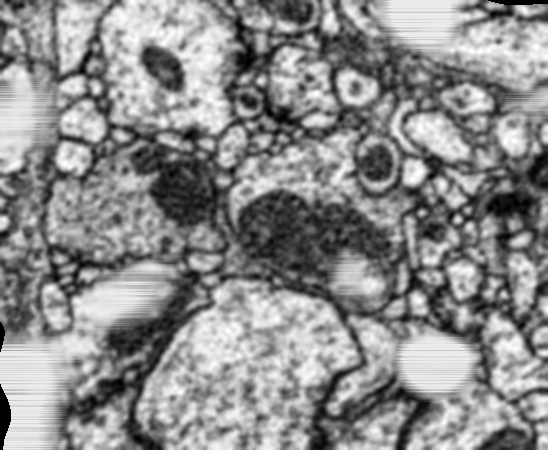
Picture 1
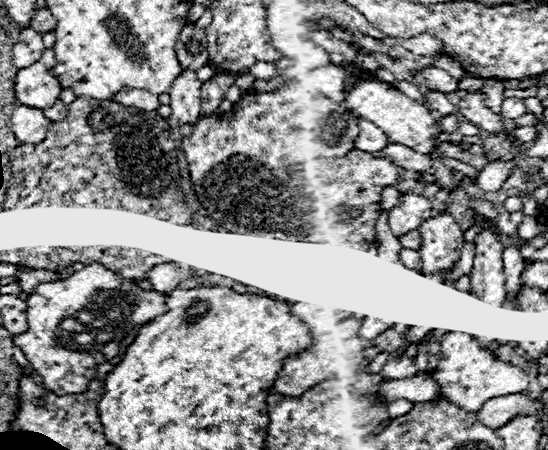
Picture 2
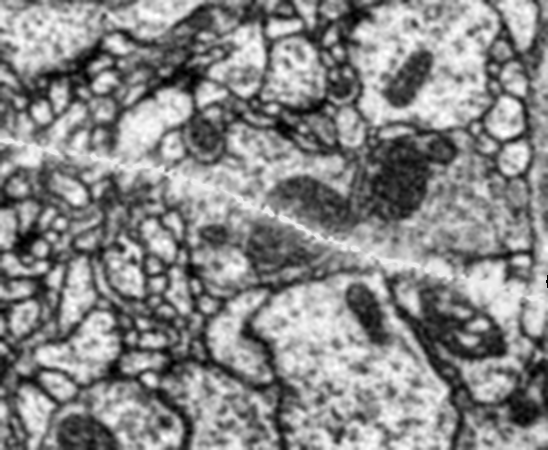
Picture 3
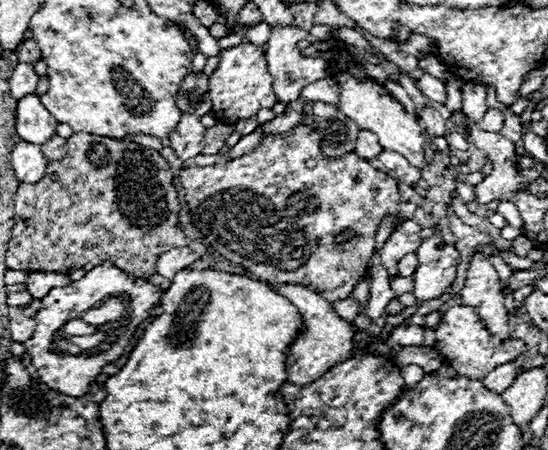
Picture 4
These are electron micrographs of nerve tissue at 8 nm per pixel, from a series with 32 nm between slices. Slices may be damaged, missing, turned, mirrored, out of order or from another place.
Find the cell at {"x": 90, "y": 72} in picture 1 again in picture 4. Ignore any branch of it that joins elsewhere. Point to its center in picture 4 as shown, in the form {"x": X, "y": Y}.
{"x": 26, "y": 52}

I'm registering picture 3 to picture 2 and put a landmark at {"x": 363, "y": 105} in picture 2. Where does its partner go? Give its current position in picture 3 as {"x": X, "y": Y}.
{"x": 178, "y": 113}

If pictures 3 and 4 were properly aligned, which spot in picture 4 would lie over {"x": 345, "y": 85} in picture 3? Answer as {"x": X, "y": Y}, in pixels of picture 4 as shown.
{"x": 192, "y": 95}

